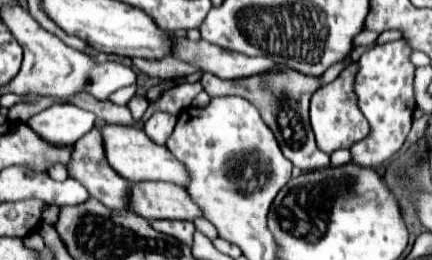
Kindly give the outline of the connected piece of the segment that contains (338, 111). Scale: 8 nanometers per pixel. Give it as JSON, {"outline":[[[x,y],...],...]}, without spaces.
{"outline":[[[352,63],[332,83],[328,83],[326,87],[318,89],[312,95],[310,123],[312,123],[312,131],[316,135],[316,143],[324,153],[334,153],[336,149],[348,149],[352,143],[364,139],[370,133],[370,125],[368,125],[366,117],[358,111],[358,103],[356,103],[354,91],[352,91],[354,67],[358,67],[358,65]]]}

